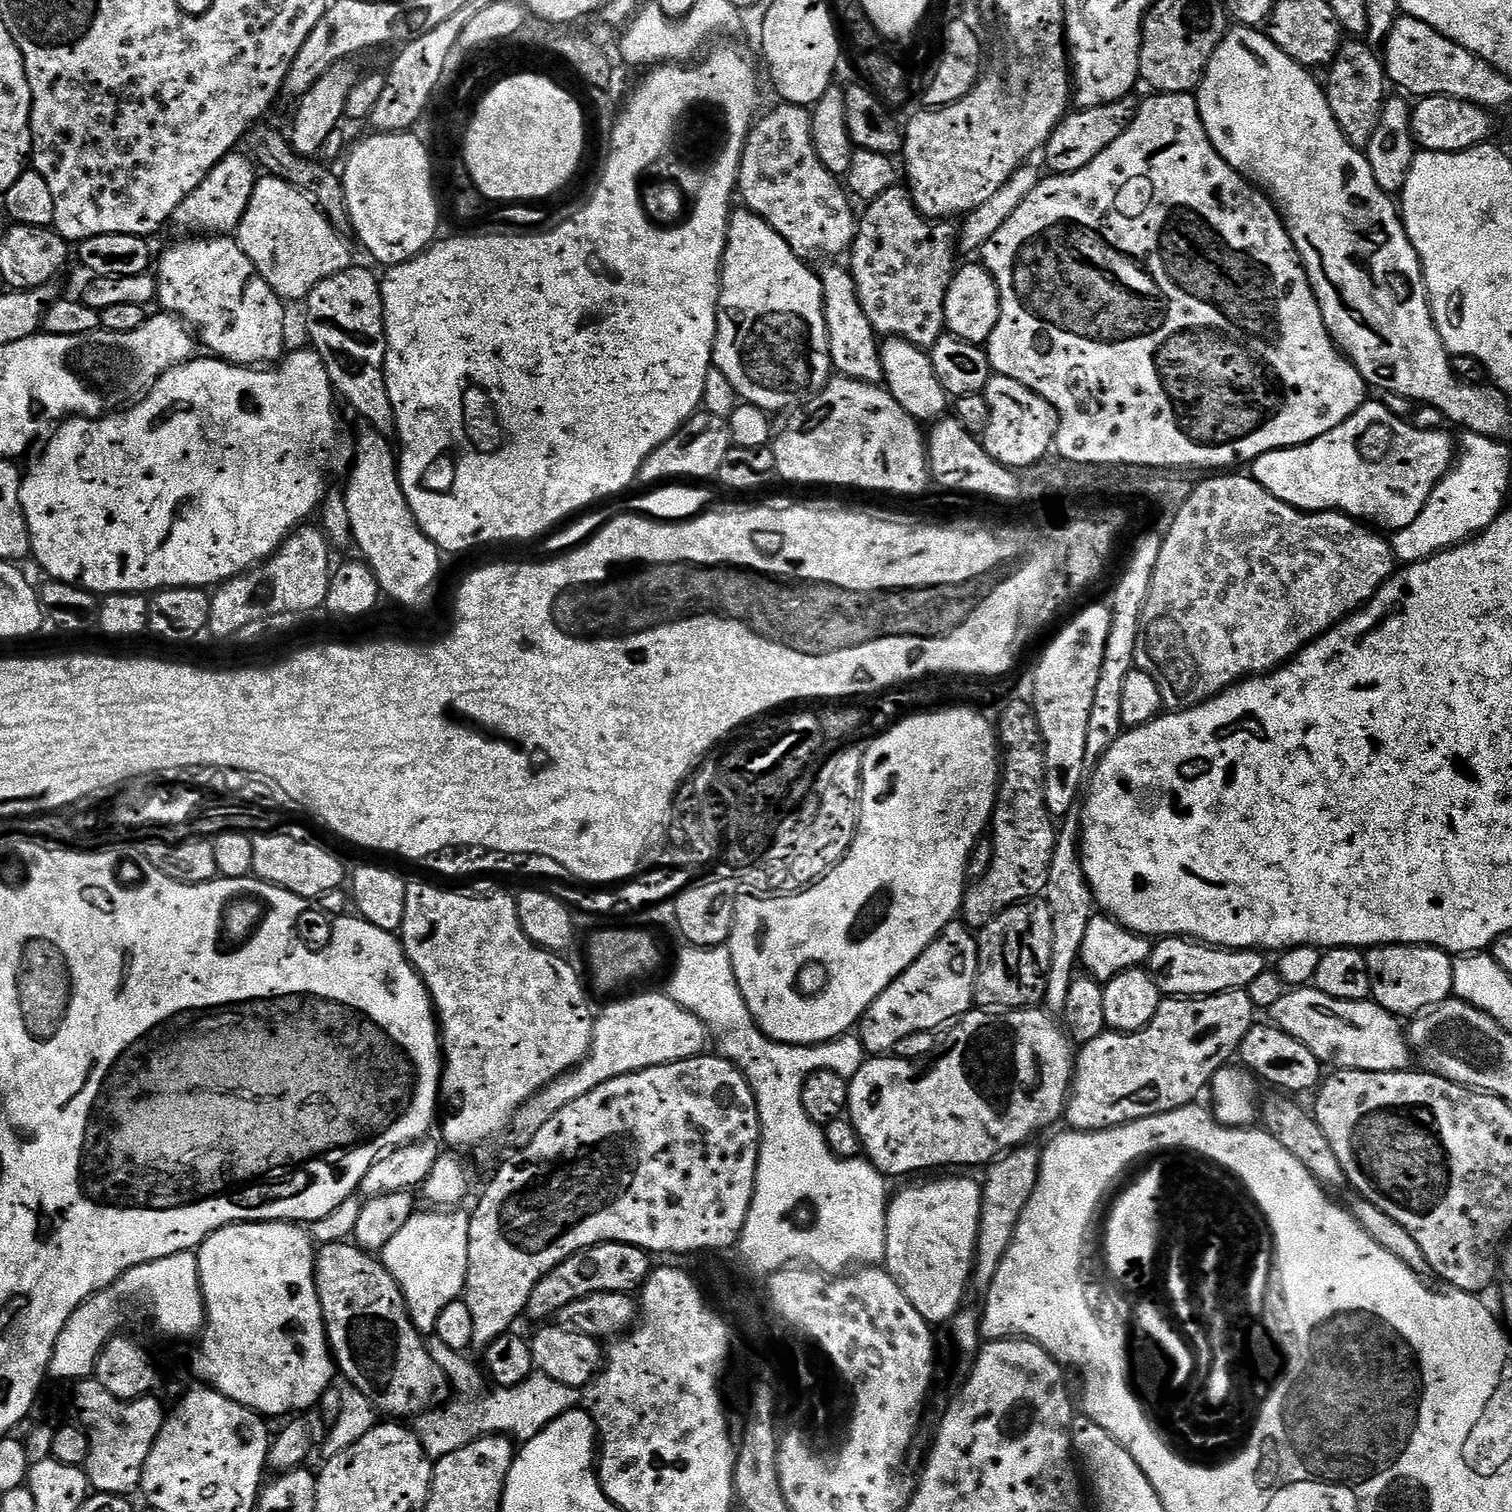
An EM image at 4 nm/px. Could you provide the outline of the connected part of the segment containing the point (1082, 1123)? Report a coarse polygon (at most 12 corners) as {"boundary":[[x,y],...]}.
{"boundary":[[1247,991],[1164,998],[1076,1059],[1067,1127],[1186,1108],[1237,1055]]}

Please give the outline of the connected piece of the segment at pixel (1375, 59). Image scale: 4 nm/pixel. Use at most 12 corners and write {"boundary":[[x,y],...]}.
{"boundary":[[1363,39],[1327,69],[1330,110],[1364,150],[1384,113],[1383,59]]}

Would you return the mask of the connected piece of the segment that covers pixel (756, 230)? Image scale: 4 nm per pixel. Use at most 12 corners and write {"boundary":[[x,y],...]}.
{"boundary":[[728,217],[712,362],[769,414],[834,375],[820,277]]}

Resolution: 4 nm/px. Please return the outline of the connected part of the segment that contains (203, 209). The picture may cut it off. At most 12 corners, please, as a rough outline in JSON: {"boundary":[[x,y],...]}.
{"boundary":[[221,158],[178,206],[184,234],[232,234],[258,168]]}

